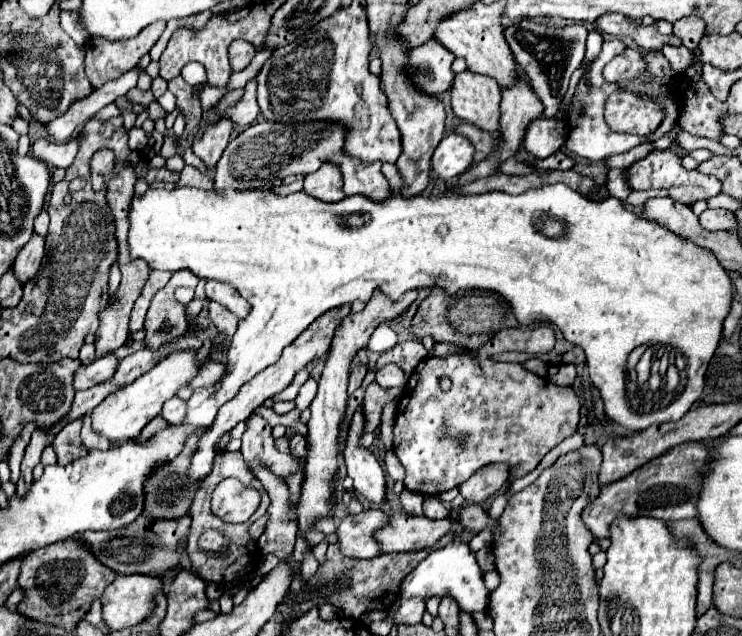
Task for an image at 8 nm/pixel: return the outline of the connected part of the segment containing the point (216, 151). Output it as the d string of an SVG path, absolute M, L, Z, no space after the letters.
M220 118L210 126L202 126L202 130L194 134L192 152L198 158L202 158L208 168L212 168L220 160L224 148L228 146L232 128L234 128L232 120L220 120Z

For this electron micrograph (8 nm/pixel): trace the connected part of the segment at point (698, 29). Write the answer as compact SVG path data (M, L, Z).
M688 16L688 18L680 18L674 24L674 34L682 38L682 44L690 50L696 50L700 38L704 36L704 22L696 16Z

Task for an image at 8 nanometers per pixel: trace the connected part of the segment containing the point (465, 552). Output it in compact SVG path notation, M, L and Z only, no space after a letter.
M454 540L452 544L434 550L426 560L422 560L406 578L404 584L400 584L400 600L408 600L408 598L424 598L428 600L430 596L452 596L458 606L468 612L484 612L488 608L488 596L490 592L484 586L482 580L482 570L476 564L474 552L468 548L466 542L458 542Z

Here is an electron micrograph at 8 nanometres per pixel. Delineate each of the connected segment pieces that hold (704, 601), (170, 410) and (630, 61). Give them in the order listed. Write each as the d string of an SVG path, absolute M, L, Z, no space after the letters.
M699 572L697 586L697 618L707 612L712 606L714 577L707 572Z
M172 398L164 404L164 410L162 410L162 418L170 424L182 424L184 422L184 416L186 416L186 402L180 400L180 398Z
M626 48L622 54L616 56L606 68L604 68L604 78L608 82L630 82L646 72L646 62L644 54L638 48Z

